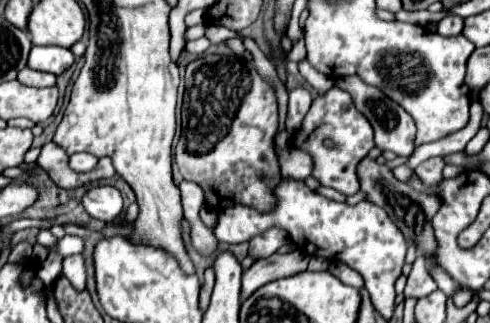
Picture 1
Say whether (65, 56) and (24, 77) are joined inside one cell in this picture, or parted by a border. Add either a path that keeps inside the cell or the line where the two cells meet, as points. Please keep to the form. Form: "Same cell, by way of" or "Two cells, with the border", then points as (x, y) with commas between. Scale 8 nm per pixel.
Two cells, with the border (27, 67), (31, 68), (31, 70), (38, 70), (39, 72), (54, 74), (57, 77)

